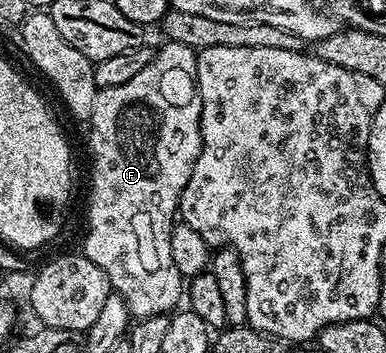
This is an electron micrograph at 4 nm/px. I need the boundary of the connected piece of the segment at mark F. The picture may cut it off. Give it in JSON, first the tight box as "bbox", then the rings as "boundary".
{"bbox":[82,42,200,317],"boundary":[[[164,42],[159,49],[153,51],[152,61],[139,74],[134,74],[130,82],[122,82],[122,86],[110,86],[99,89],[94,98],[94,110],[90,127],[92,127],[92,193],[88,196],[88,233],[84,236],[82,255],[90,258],[98,270],[106,274],[112,291],[126,302],[129,313],[133,317],[162,316],[171,313],[182,300],[182,277],[174,266],[173,255],[170,254],[170,238],[174,221],[178,216],[180,195],[194,170],[194,162],[200,153],[200,88],[196,85],[197,50],[190,46]]]}

